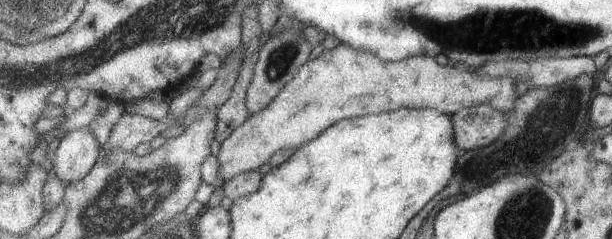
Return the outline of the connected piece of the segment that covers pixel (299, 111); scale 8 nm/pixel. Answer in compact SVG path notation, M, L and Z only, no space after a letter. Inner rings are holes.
M339 45L301 67L299 75L263 111L250 116L220 144L215 157L220 161L221 177L227 181L240 173L263 167L269 163L271 155L281 149L304 146L338 121L361 115L401 108L431 108L452 115L462 108L483 104L506 113L515 99L515 84L511 76L483 78L473 69L453 63L440 66L431 56L386 62L378 55L357 51L351 45Z

